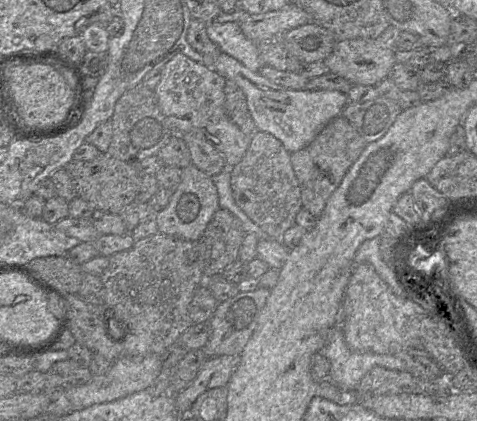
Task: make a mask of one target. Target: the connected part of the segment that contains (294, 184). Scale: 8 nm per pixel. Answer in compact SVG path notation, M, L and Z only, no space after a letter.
M257 131L252 136L242 160L230 169L235 202L271 239L281 239L285 231L296 224L296 216L302 209L301 190L290 157L291 153L277 138L269 133Z

